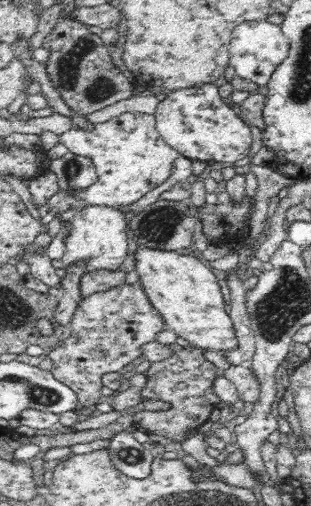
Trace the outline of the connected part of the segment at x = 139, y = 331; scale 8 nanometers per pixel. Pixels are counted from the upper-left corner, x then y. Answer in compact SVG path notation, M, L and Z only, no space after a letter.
M138 283L136 285L113 287L108 291L98 292L81 299L69 329L71 335L59 343L58 346L47 351L47 357L53 361L53 367L50 371L53 373L55 381L65 384L75 392L78 404L81 407L94 408L103 400L100 393L102 376L135 365L142 359L145 344L156 341L158 334L167 327L163 323L161 314L149 303L147 295L143 293L143 289Z

